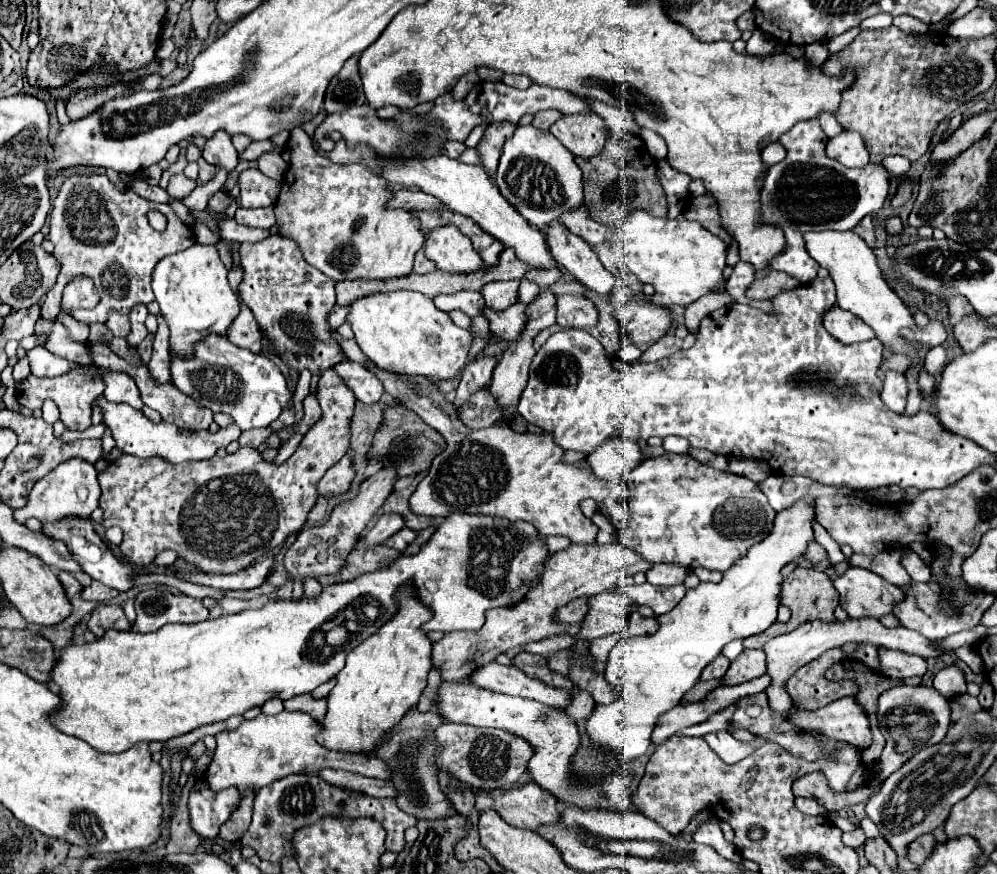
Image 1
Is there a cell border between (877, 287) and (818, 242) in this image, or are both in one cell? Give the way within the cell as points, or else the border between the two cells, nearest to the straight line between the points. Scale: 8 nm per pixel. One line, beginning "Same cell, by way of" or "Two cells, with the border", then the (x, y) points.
Same cell, by way of (845, 246)

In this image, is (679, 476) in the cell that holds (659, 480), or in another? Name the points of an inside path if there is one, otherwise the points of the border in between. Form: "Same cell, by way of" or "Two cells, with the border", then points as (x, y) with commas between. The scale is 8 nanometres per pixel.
Same cell, by way of (669, 475)

